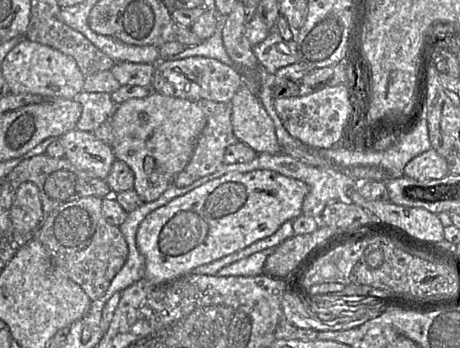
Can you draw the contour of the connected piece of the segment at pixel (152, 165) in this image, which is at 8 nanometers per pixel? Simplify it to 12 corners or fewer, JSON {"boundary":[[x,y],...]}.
{"boundary":[[157,92],[112,114],[116,160],[143,203],[189,163],[206,117]]}

